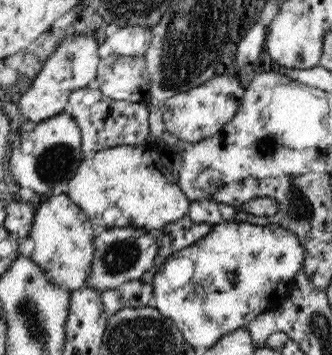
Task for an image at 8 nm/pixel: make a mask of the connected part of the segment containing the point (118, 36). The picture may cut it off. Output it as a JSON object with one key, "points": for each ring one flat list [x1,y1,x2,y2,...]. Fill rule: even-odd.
{"points":[[124,27,118,28,112,36,105,38,102,46,99,46,99,58,104,59,111,53,121,54,124,56,141,55,148,49,150,40,150,29,146,27],[104,49,109,49,109,52,104,52],[102,54,102,56,101,56],[107,55,107,56,104,56]]}

